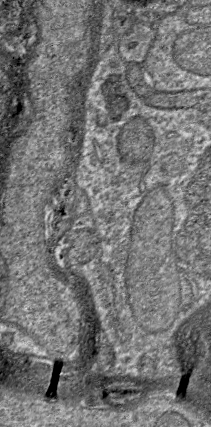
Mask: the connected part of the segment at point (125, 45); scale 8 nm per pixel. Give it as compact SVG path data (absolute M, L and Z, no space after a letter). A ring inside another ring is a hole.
M135 21L129 32L117 37L121 58L126 63L142 64L155 37L155 26Z

